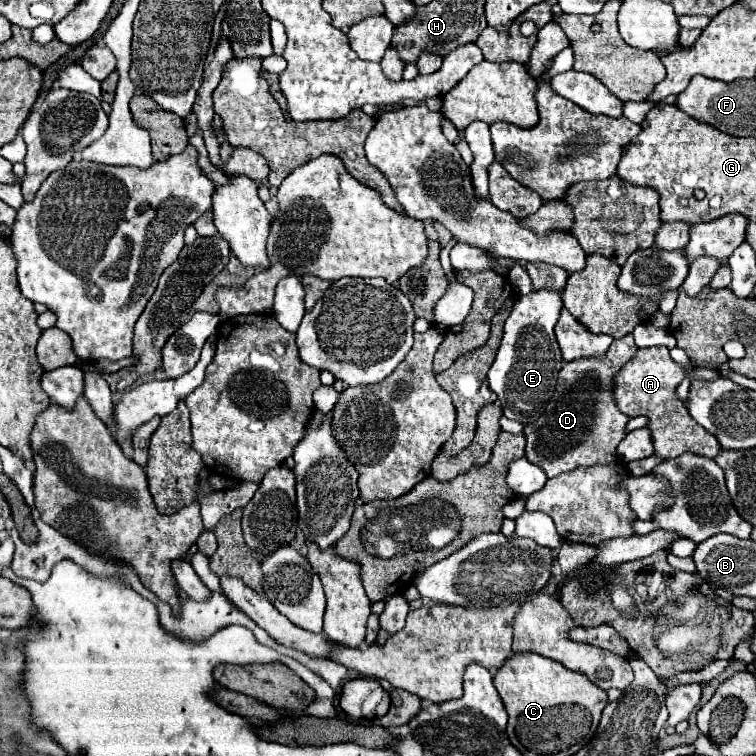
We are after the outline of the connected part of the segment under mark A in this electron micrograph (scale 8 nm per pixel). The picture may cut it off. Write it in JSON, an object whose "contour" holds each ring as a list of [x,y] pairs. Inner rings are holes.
{"contour":[[[652,346],[652,348],[640,348],[626,366],[618,370],[614,376],[614,400],[622,414],[634,416],[646,416],[648,418],[648,430],[652,434],[654,454],[660,458],[676,458],[684,452],[692,452],[706,458],[716,458],[720,452],[720,444],[716,438],[706,432],[700,424],[696,424],[684,402],[676,396],[676,386],[684,380],[684,370],[680,364],[676,364],[666,346]]]}

